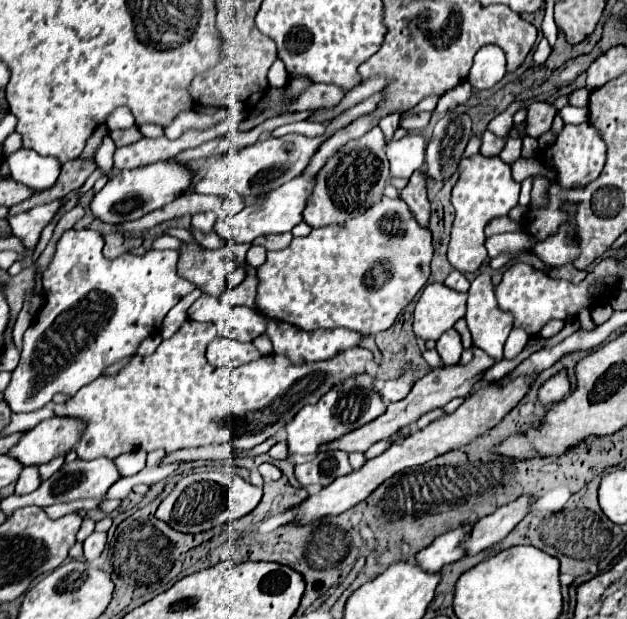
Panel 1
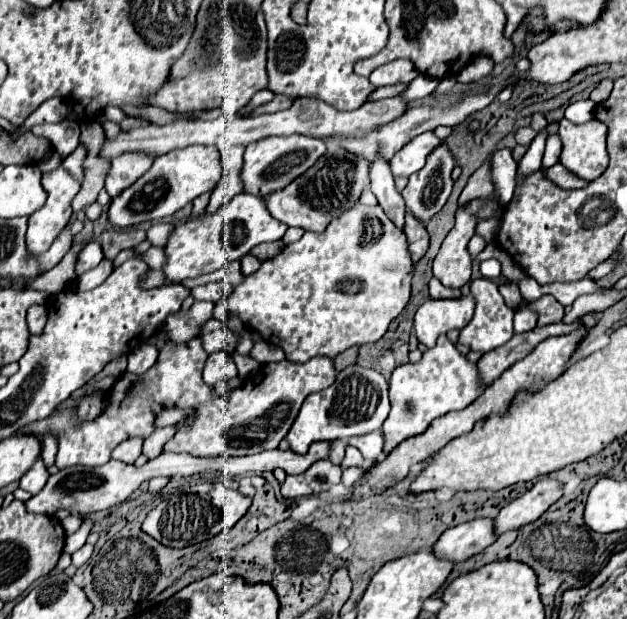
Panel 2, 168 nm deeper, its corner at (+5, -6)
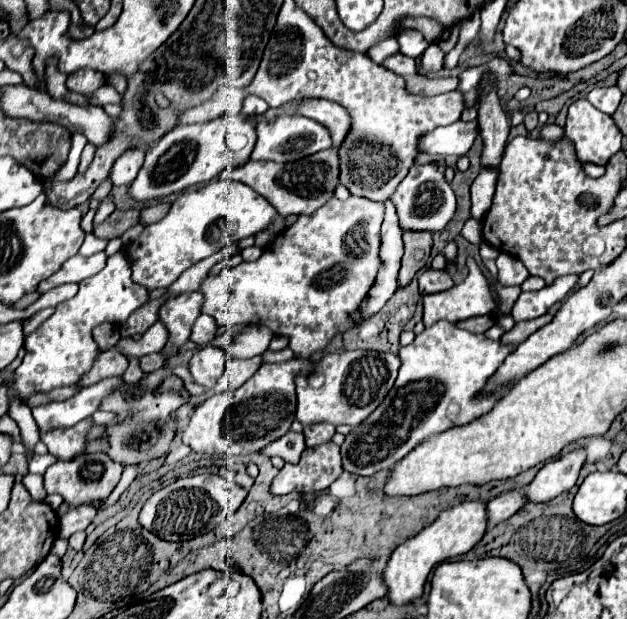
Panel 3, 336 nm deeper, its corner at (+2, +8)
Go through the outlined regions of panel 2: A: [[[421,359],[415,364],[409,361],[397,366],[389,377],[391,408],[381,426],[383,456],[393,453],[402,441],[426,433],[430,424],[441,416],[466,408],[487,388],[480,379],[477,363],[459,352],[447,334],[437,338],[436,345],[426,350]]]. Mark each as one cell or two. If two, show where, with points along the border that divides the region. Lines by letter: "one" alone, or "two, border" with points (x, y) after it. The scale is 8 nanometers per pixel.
A: one

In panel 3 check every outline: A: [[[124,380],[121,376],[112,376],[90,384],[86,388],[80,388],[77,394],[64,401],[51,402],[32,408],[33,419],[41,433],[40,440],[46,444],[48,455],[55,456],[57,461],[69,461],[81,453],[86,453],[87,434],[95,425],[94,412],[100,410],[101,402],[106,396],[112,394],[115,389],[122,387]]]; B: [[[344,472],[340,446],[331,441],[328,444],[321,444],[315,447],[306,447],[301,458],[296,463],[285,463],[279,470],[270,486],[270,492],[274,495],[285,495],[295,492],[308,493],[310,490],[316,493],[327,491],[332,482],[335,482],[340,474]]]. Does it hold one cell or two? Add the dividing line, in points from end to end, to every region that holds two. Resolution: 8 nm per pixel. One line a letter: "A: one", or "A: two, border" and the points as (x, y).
A: two, border (91, 417), (85, 417), (69, 427), (52, 429), (41, 435)
B: one

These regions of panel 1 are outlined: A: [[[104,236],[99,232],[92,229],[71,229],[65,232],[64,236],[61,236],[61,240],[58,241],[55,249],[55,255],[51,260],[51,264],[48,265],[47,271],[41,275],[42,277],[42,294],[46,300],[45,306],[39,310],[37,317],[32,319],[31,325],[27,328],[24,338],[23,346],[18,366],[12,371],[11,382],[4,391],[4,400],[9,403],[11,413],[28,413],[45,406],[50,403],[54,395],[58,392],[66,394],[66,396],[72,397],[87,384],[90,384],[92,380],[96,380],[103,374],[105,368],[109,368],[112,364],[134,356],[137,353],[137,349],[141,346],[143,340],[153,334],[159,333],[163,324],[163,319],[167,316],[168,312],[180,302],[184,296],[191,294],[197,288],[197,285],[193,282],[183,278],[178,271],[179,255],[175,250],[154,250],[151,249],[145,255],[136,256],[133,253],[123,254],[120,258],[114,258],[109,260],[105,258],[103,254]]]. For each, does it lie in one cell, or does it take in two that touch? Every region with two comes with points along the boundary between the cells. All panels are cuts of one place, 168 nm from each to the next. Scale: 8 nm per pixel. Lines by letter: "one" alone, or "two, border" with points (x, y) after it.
A: one

